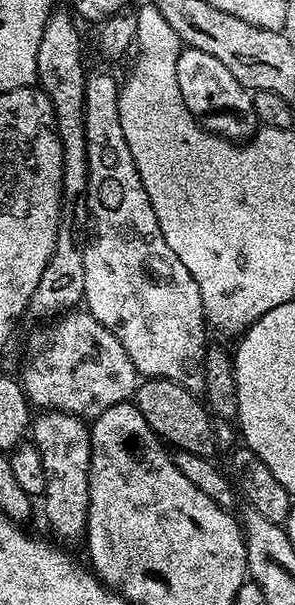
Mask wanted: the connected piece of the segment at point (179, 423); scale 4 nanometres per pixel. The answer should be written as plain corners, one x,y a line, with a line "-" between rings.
150,377
137,384
134,403
140,408
146,423
156,432
157,437
171,446
173,450
181,449
190,451
194,455
211,458
212,452
218,448
216,425
205,402
186,387
170,379

